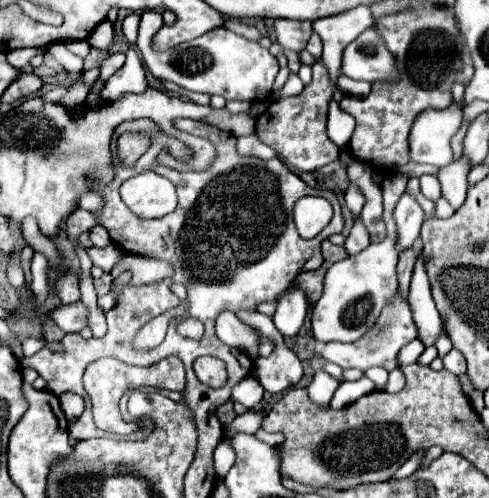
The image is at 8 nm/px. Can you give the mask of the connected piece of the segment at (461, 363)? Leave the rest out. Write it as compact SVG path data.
M451 350L451 352L443 358L443 364L445 364L445 370L461 376L461 374L463 374L463 368L465 368L465 358L461 356L459 350Z

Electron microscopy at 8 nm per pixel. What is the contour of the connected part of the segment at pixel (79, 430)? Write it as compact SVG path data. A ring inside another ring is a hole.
M85 408L85 412L79 416L79 420L75 424L69 424L69 436L71 438L101 438L101 436L109 436L109 434L97 430L89 408Z

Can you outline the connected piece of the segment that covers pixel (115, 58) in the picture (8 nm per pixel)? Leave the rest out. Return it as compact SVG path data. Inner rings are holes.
M111 54L107 60L103 60L103 64L99 66L99 80L105 82L111 78L111 74L115 74L121 66L125 64L125 54Z

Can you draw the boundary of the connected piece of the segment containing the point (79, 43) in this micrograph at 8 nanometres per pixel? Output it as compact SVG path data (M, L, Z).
M86 40L68 41L66 48L75 55L88 55L91 47Z

